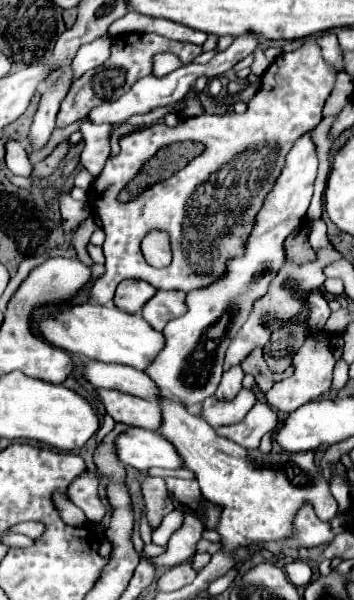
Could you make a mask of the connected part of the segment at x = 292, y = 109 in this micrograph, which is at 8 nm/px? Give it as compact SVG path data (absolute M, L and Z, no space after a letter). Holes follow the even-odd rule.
M308 39L300 49L282 53L262 75L258 93L250 99L248 111L244 115L202 115L192 119L180 119L176 127L168 127L166 123L154 123L150 127L144 127L140 131L134 131L130 135L124 135L119 140L122 147L120 155L106 161L106 167L102 175L96 179L96 195L94 205L102 219L102 229L106 233L106 241L102 245L105 257L105 273L102 277L93 279L90 287L90 297L101 305L108 305L114 297L114 289L122 279L144 279L156 289L180 289L184 293L192 289L200 289L216 281L224 269L226 261L234 255L240 255L244 251L244 243L250 235L252 223L256 219L258 209L262 207L262 201L266 193L272 189L276 177L280 175L284 167L284 157L292 149L294 141L300 139L304 133L312 131L320 119L322 119L322 107L326 97L330 95L334 87L336 73L332 67L326 65L322 59L320 47L314 39ZM176 141L200 141L204 145L204 151L198 155L198 159L190 161L184 169L174 173L170 179L156 183L148 191L144 191L138 199L130 203L120 203L118 193L126 187L128 181L136 177L136 173L142 169L142 165L158 153L162 145L170 145ZM150 229L164 229L170 233L172 239L172 253L174 259L166 269L154 269L150 267L140 251L140 241Z

